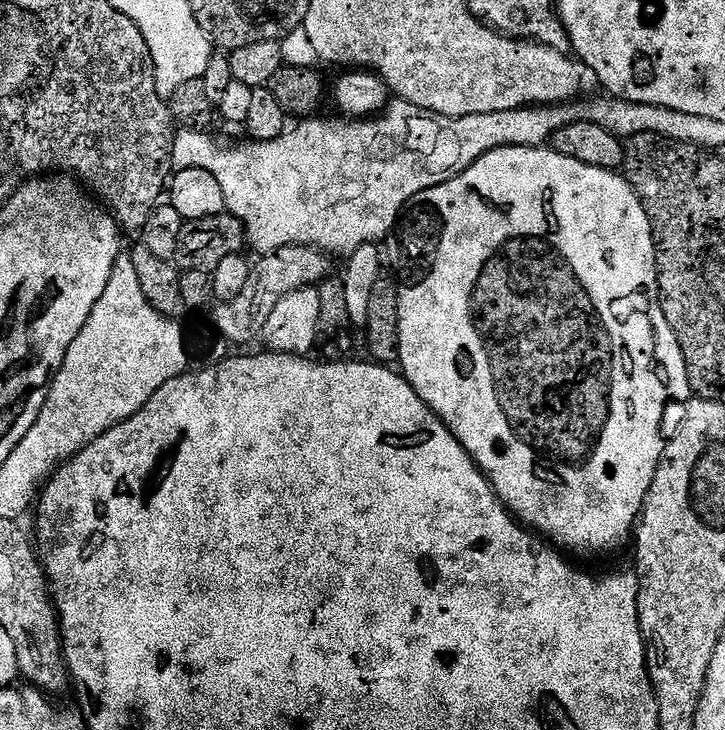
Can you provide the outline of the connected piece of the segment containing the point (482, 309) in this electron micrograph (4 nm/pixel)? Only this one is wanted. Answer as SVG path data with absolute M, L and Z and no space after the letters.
M551 147L542 148L499 148L488 152L478 162L474 162L462 174L442 182L428 190L428 196L436 204L440 204L440 212L444 212L444 220L448 220L448 232L444 232L444 248L440 248L440 264L436 264L436 272L432 272L432 280L415 290L400 288L400 301L398 302L398 318L400 319L400 359L399 367L402 374L414 386L418 398L430 406L430 410L444 423L462 442L462 446L470 454L470 458L485 478L491 482L496 496L508 507L508 511L529 529L535 530L541 537L547 538L553 545L561 549L573 548L576 552L612 552L624 544L624 539L629 539L630 533L636 527L636 521L640 518L640 512L644 509L646 494L650 490L650 482L654 482L654 474L658 470L658 462L664 453L666 432L664 436L664 411L668 408L668 399L673 396L679 402L687 402L693 399L694 393L688 381L688 371L684 361L684 351L680 349L678 338L674 330L670 330L670 322L660 314L660 301L654 298L648 291L654 288L654 245L652 242L652 223L644 215L644 208L640 197L635 190L628 185L623 175L615 171L607 172L594 166L586 166L574 158L566 158L562 154L552 151Z

